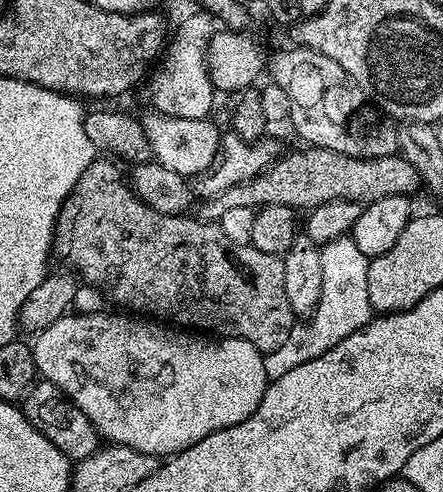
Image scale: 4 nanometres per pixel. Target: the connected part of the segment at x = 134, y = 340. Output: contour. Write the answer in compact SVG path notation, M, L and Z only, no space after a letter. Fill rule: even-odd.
M113 311L105 313L71 312L67 316L56 319L56 323L52 323L52 327L37 334L32 341L35 370L45 380L51 381L61 393L66 394L72 404L80 407L80 411L84 411L84 415L88 415L90 422L97 427L99 434L107 442L115 445L127 445L136 451L159 459L169 459L174 454L200 443L200 439L208 439L208 435L212 435L216 431L224 431L224 427L236 427L236 423L244 423L244 419L248 419L254 414L256 407L260 407L260 399L264 399L268 380L265 375L264 355L259 349L252 347L252 343L239 337L219 337L217 335L203 335L198 331L183 331L181 328L171 327L169 324L159 323L154 319L127 315L122 311L114 312L118 313L113 313Z

